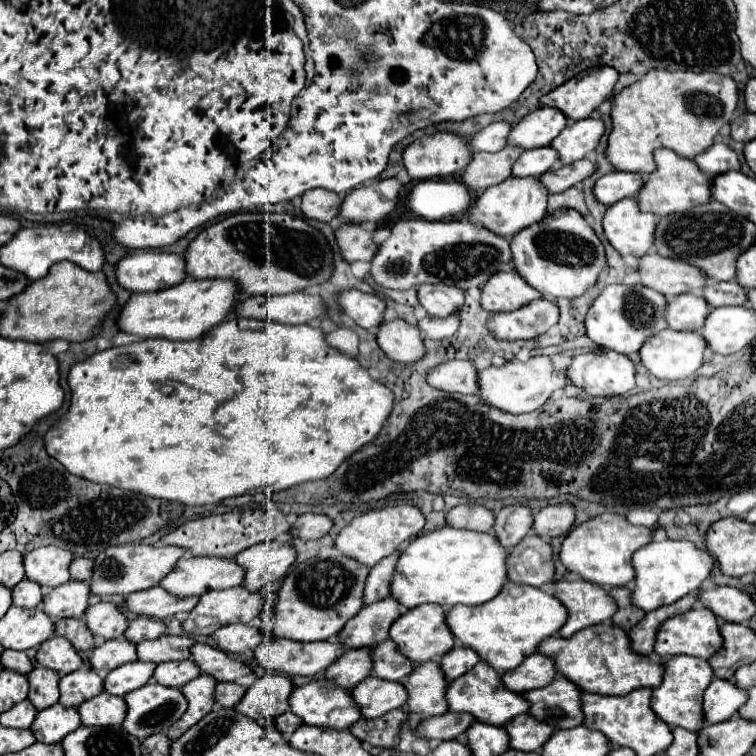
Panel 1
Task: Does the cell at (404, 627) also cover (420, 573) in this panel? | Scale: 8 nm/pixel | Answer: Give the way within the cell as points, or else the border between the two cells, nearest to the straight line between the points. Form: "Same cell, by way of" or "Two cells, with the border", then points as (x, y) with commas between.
Two cells, with the border (403, 610), (415, 609), (415, 606), (426, 604), (441, 605), (444, 609), (447, 610)

